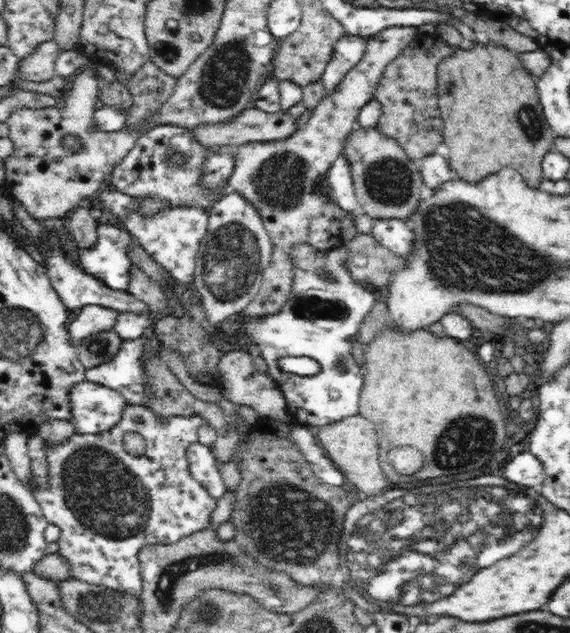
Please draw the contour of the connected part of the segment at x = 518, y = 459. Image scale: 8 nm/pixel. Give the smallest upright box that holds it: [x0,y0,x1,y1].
[504,452,545,487]

